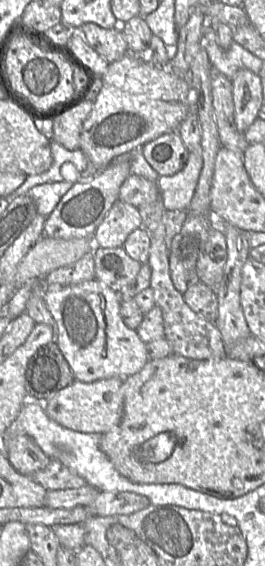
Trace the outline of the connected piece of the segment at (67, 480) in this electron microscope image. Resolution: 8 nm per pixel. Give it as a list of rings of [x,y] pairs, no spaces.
[[[54,459],[50,461],[46,468],[33,473],[31,478],[47,491],[76,489],[87,485],[84,478]]]

